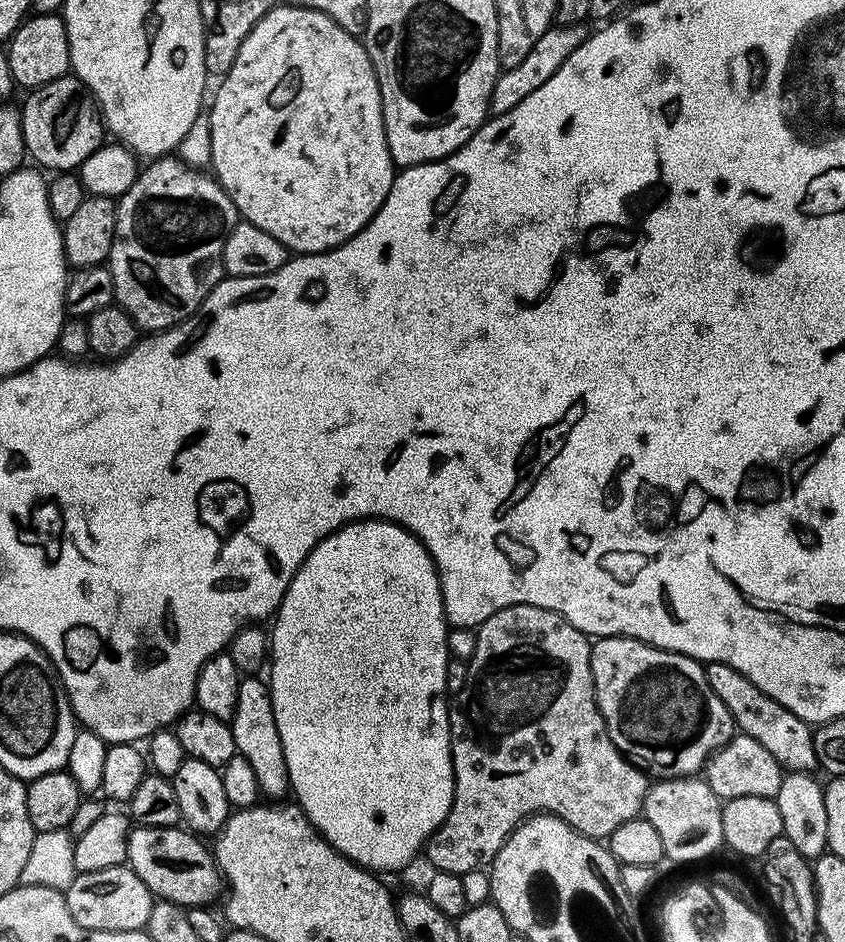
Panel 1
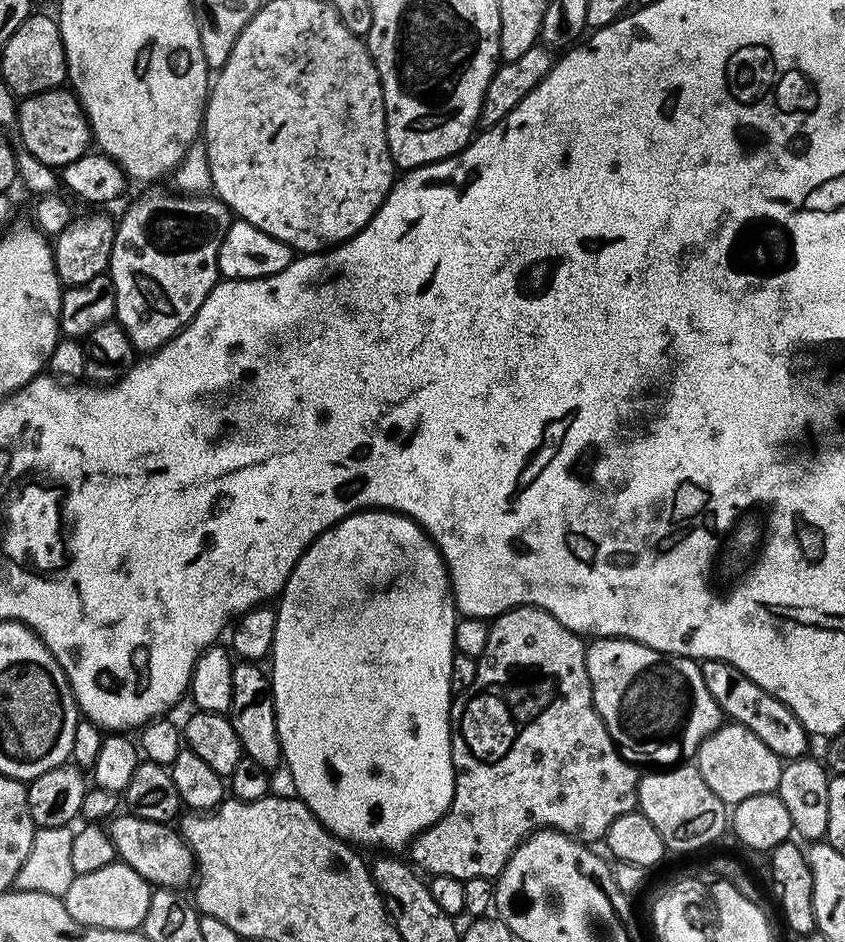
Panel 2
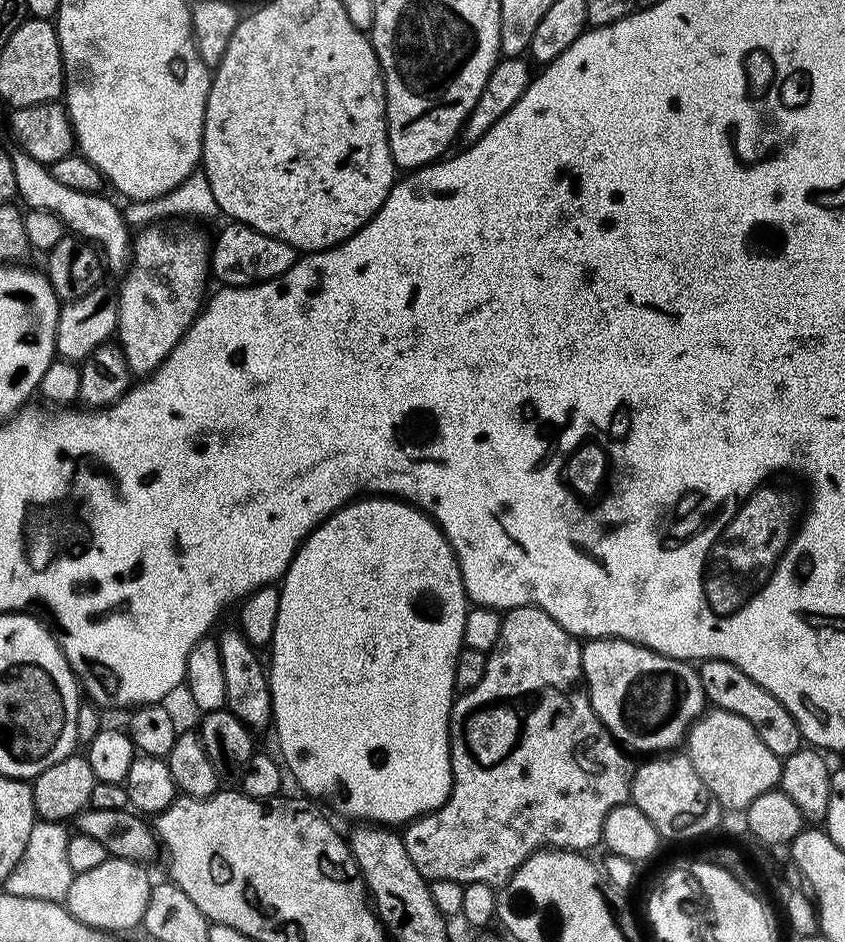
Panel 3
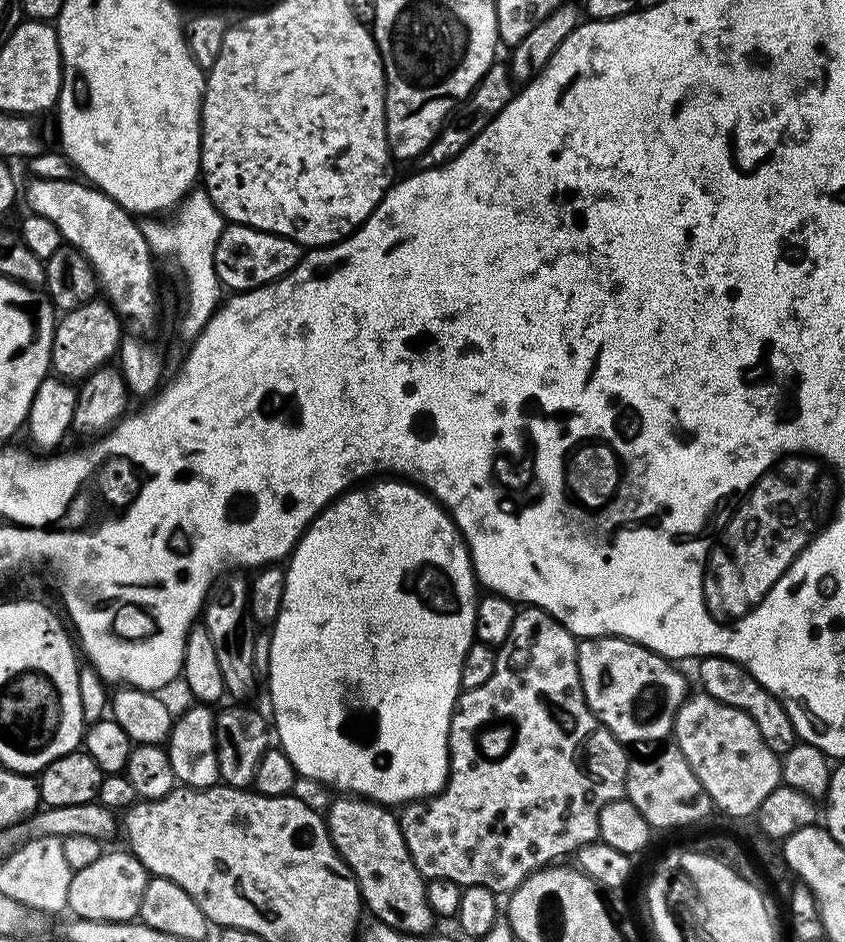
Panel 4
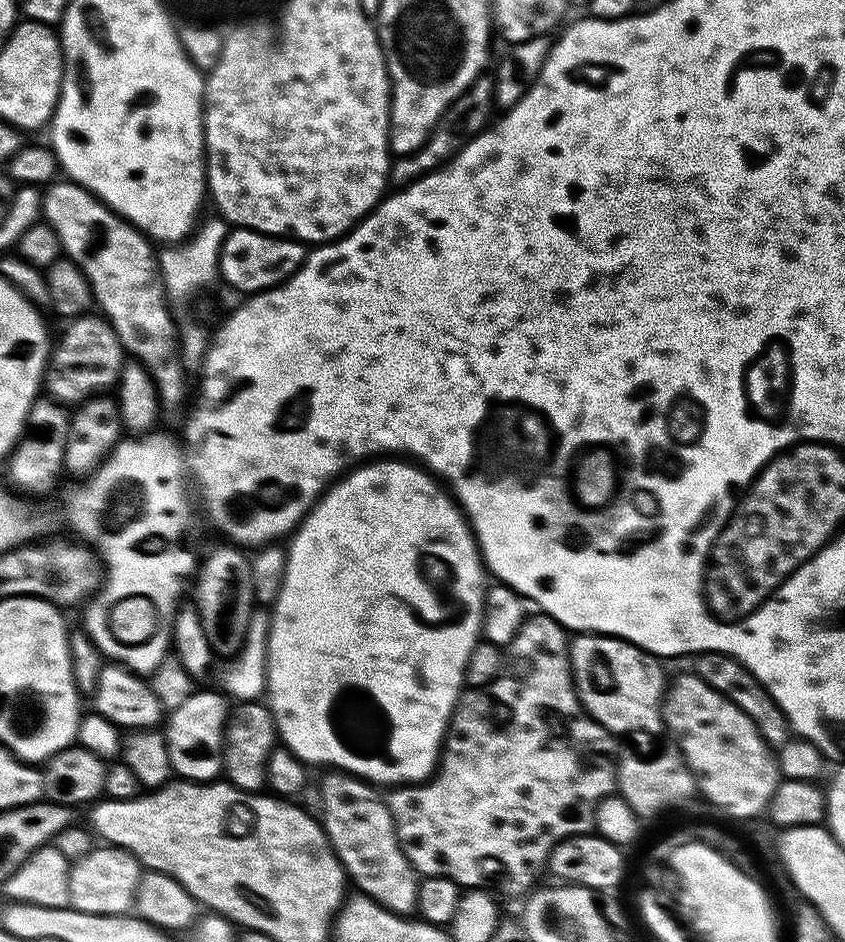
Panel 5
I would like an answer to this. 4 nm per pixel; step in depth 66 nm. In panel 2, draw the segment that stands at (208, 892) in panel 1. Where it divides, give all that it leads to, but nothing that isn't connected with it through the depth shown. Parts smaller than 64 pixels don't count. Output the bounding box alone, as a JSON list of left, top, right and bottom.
[106,814,196,890]

